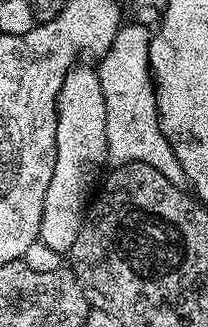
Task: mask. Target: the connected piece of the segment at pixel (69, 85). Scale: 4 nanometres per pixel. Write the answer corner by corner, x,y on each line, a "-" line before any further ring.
85,64
70,70
57,97
55,168
51,172
51,184
47,186
47,200
43,202
43,220
39,235
39,240
47,244
47,248
55,248
55,252
68,255
71,244
75,244
75,236
79,236
79,228
85,223
85,193
98,185
103,174
101,165
108,158
103,88
96,69

